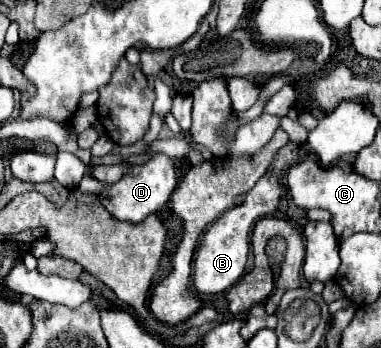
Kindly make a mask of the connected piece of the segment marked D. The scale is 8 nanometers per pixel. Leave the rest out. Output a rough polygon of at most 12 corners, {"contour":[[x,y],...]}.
{"contour":[[156,154],[100,194],[116,220],[140,224],[164,208],[174,162]]}

